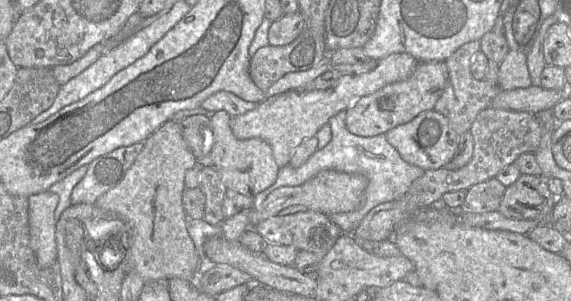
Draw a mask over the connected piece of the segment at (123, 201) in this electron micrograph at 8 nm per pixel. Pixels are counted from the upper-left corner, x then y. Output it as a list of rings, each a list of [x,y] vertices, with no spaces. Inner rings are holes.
[[[179,123],[163,124],[144,141],[143,149],[122,181],[95,203],[100,211],[123,217],[133,226],[128,272],[135,271],[145,282],[171,278],[195,282],[203,269],[203,261],[186,227],[188,217],[182,201],[185,174],[196,165]]]

